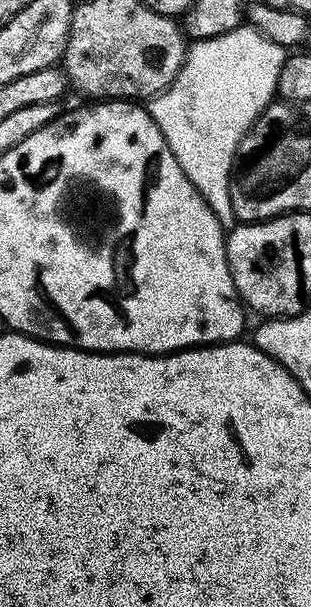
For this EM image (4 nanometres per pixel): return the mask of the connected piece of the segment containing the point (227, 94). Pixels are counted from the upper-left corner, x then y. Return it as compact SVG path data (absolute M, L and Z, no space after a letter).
M225 34L214 38L196 39L185 51L185 62L191 68L195 66L195 70L191 70L191 92L187 92L187 88L183 86L179 90L177 86L177 92L171 92L171 98L160 93L148 103L147 109L159 132L163 132L175 160L179 160L179 168L183 168L187 180L195 184L211 212L215 212L221 229L228 232L238 225L235 212L231 208L229 187L233 157L237 155L237 146L249 131L250 124L274 101L281 66L257 66L257 42L225 42Z

